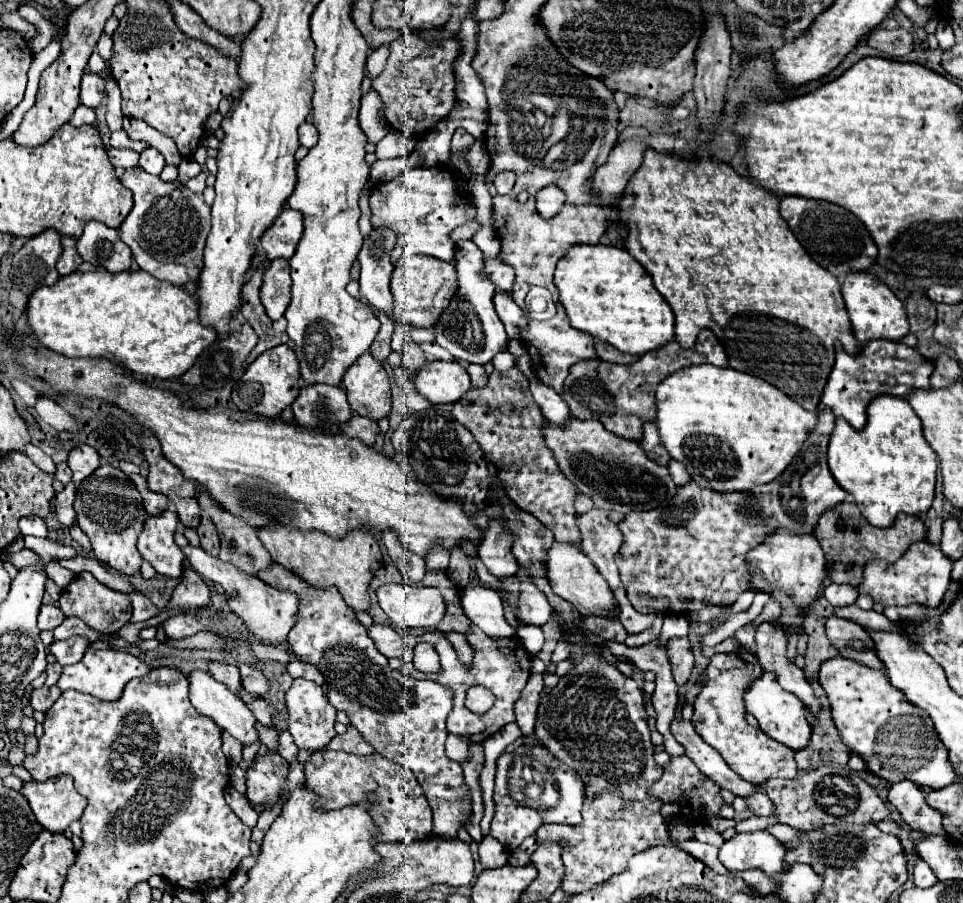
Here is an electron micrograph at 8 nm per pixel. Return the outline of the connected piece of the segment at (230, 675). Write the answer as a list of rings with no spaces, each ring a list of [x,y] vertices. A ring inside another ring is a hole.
[[[208,661],[208,671],[212,677],[216,677],[220,683],[224,683],[232,693],[240,693],[240,673],[236,665],[232,663],[218,663],[218,661]]]

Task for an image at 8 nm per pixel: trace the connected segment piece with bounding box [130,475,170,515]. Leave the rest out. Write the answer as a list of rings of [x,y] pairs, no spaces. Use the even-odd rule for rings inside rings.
[[[130,475],[130,481],[136,485],[136,489],[142,495],[142,505],[148,515],[158,515],[166,511],[166,505],[170,503],[168,497],[162,497],[162,493],[152,493],[146,485],[146,479],[142,475]]]

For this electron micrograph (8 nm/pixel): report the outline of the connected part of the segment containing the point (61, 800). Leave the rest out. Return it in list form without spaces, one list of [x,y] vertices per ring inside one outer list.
[[[58,775],[42,783],[28,781],[20,793],[28,799],[36,821],[52,833],[62,833],[72,821],[78,821],[86,807],[86,797],[74,789],[70,775]]]

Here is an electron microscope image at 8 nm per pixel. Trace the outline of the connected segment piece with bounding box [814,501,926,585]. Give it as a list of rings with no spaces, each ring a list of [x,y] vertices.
[[[844,501],[842,505],[836,505],[834,509],[826,511],[816,529],[814,535],[818,539],[818,543],[822,545],[822,549],[826,551],[826,559],[828,559],[828,575],[832,579],[832,583],[846,583],[846,585],[860,585],[862,581],[862,567],[868,561],[878,561],[878,559],[886,559],[890,563],[898,561],[906,549],[916,543],[926,539],[926,525],[922,523],[920,517],[914,515],[904,515],[900,513],[896,523],[888,529],[878,529],[872,527],[858,511],[858,507],[850,501]]]

